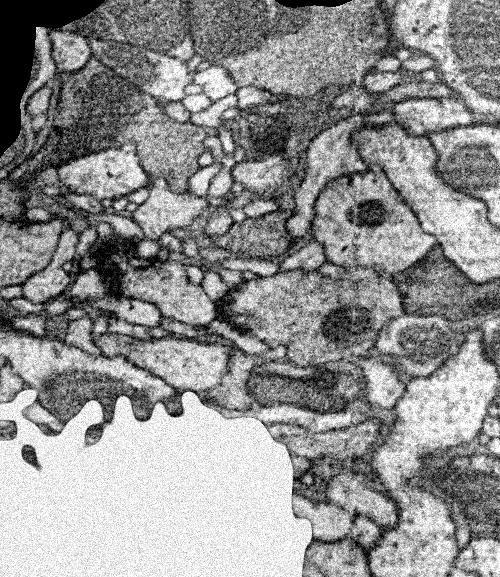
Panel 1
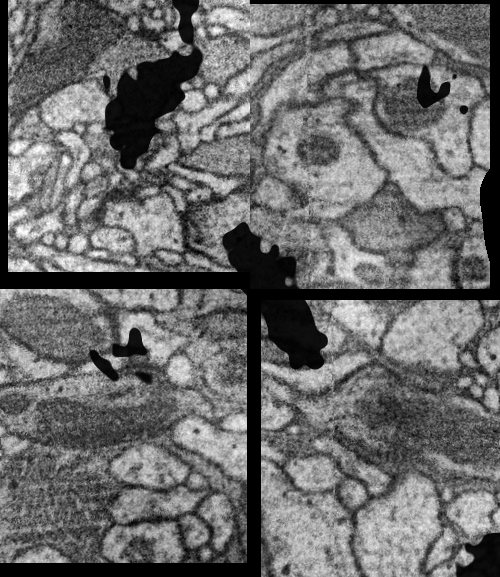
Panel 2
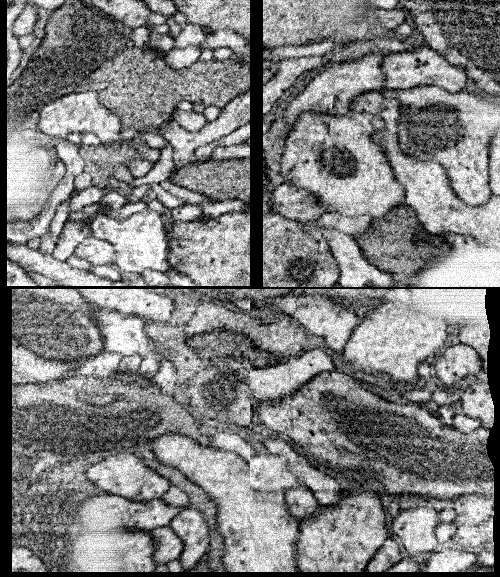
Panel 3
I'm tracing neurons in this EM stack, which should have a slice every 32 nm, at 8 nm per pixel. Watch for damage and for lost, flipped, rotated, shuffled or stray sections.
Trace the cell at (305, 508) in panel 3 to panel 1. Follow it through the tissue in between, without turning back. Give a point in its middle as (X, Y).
(366, 533)

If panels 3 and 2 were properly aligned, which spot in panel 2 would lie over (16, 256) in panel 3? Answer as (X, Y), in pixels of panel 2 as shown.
(31, 252)

